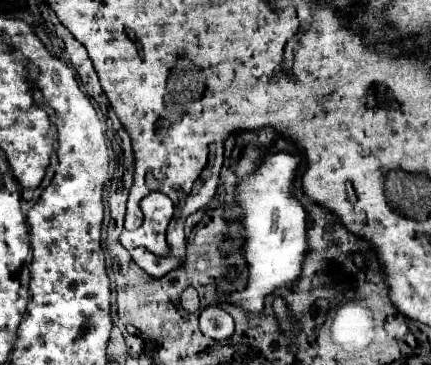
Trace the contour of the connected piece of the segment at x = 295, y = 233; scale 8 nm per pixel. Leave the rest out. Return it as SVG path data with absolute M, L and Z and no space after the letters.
M288 153L268 155L262 167L238 183L236 207L226 213L232 217L244 217L246 227L246 259L250 263L250 279L244 291L236 291L226 299L238 303L250 313L258 313L264 307L264 295L272 293L276 287L290 285L298 279L302 271L302 261L308 251L306 245L306 211L292 197L292 179L298 169L300 159Z

